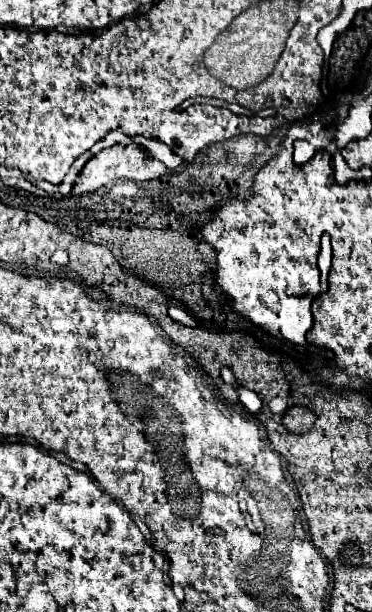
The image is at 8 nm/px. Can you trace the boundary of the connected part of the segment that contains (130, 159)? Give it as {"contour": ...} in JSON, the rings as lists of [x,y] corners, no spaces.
{"contour":[[[112,146],[112,148],[102,150],[98,156],[94,156],[94,158],[84,166],[82,174],[78,176],[78,180],[76,180],[74,188],[72,188],[72,194],[78,196],[78,194],[94,192],[94,190],[102,188],[104,184],[108,184],[108,182],[112,182],[112,180],[118,180],[118,178],[144,182],[144,180],[162,178],[164,174],[166,174],[166,166],[164,166],[162,162],[158,162],[158,160],[146,158],[140,148],[136,148],[136,146]]]}

